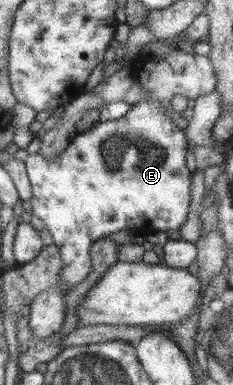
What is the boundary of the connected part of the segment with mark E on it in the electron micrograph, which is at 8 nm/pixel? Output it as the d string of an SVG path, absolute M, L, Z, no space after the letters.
M180 49L156 58L143 58L143 66L133 75L140 84L140 88L148 94L146 99L131 102L127 112L116 120L106 121L104 124L93 124L91 130L76 134L67 143L67 148L59 154L59 158L45 160L39 154L28 154L25 158L25 171L31 184L32 214L43 221L44 228L50 232L52 243L58 248L61 260L60 280L58 286L40 292L29 308L28 325L37 338L45 338L62 325L65 305L62 294L91 270L89 249L92 242L107 237L111 232L128 228L134 230L147 226L153 230L166 233L168 230L178 230L183 224L189 200L191 198L191 174L185 166L187 142L183 130L179 130L166 109L170 106L173 96L185 96L196 99L203 93L214 90L215 79L213 67L208 55L190 54Z

